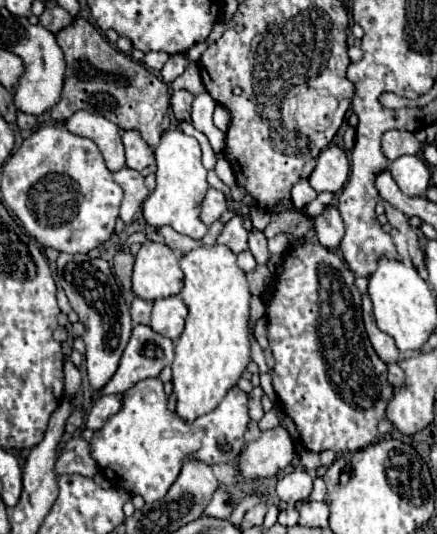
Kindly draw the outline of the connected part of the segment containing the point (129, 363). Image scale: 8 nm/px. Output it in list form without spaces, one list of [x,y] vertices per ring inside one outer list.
[[[135,325],[131,339],[123,351],[121,363],[113,379],[103,387],[101,395],[123,393],[137,381],[157,377],[163,367],[173,363],[173,341],[155,333],[149,325]]]

